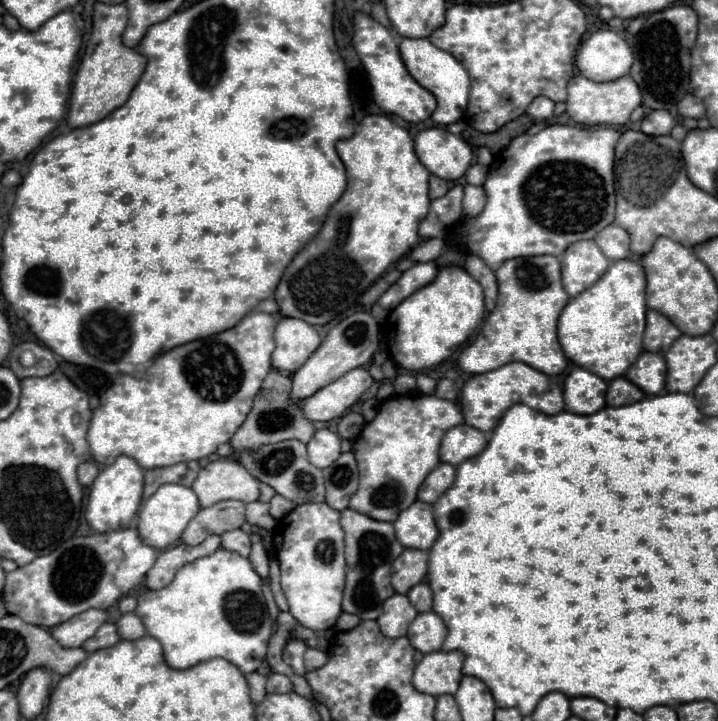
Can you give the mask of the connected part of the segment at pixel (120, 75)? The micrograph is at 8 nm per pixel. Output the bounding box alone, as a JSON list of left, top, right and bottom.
[66,2,146,128]

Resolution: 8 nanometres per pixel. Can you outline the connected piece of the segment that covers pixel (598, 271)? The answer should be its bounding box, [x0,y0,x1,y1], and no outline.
[562,240,610,298]

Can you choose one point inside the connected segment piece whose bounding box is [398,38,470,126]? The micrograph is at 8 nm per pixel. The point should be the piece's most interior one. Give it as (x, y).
(436, 70)

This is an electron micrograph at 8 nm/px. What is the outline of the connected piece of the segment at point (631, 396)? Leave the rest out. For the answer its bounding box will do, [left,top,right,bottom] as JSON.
[606,378,644,406]

